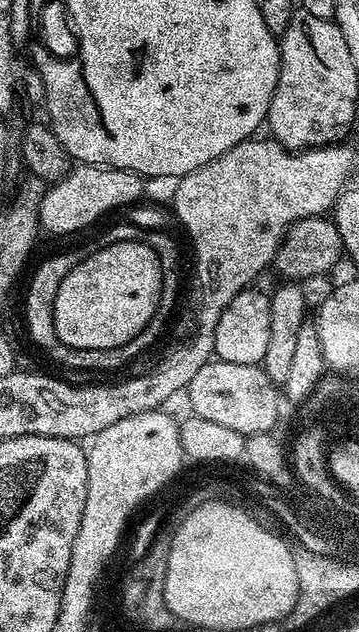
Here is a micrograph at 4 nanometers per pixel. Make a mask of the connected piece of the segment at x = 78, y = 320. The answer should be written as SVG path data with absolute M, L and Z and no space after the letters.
M140 239L106 243L98 248L98 251L82 257L79 265L75 265L75 269L63 277L59 293L55 293L53 320L62 348L92 353L95 350L121 347L144 329L157 308L161 291L161 266L155 249Z

